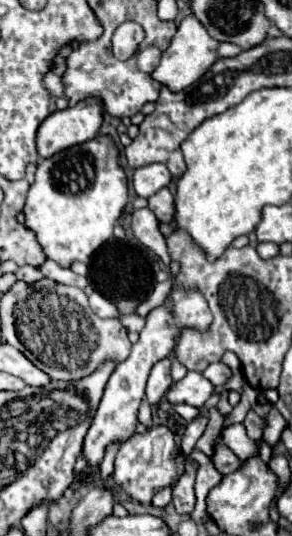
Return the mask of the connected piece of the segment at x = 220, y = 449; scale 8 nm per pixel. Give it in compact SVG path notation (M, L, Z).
M221 434L215 438L211 462L213 462L213 466L215 466L221 474L231 474L233 470L237 470L237 468L241 466L241 460L221 442Z

